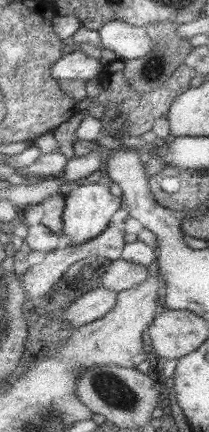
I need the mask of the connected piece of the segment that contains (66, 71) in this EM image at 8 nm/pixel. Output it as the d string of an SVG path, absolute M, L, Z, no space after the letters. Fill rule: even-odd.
M75 50L66 54L55 66L54 77L57 79L90 79L98 78L106 65L102 64L96 55L87 55L84 51Z

